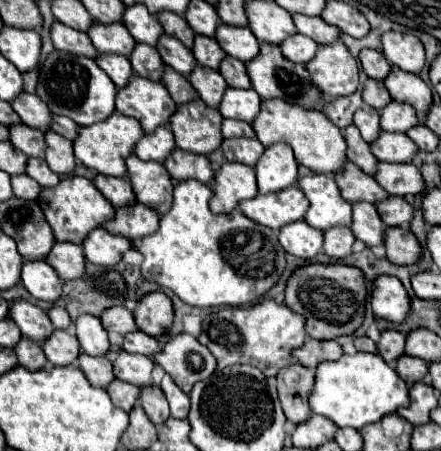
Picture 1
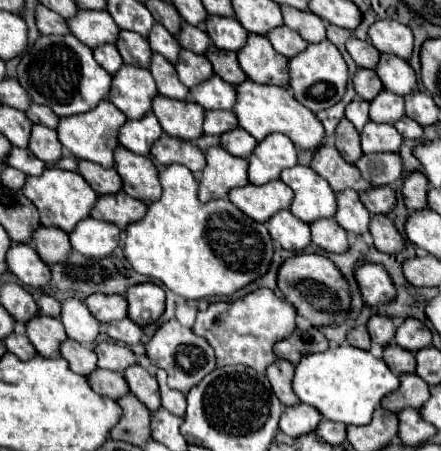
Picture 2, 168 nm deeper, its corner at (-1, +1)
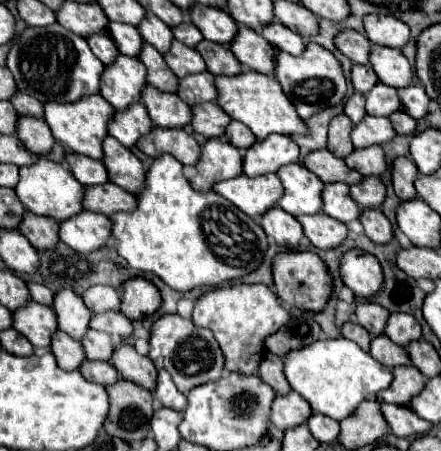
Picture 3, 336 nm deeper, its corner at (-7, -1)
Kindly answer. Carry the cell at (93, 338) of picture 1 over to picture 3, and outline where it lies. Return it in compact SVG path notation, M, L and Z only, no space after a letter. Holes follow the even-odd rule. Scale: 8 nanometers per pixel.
M62 290L54 296L54 312L58 316L58 328L70 334L74 340L82 340L90 328L92 312L84 306L82 296L72 290Z

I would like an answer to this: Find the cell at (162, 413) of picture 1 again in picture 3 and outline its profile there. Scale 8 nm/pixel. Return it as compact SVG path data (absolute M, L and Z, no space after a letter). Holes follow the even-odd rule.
M118 344L116 352L112 356L112 364L120 372L122 378L126 378L130 382L136 382L138 386L144 386L146 390L154 392L158 370L148 356L140 356L128 344Z

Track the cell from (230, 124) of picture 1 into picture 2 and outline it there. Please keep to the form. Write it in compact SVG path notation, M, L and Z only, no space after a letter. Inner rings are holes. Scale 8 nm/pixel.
M206 110L206 114L204 114L204 134L222 134L236 126L238 126L238 120L236 120L234 112Z

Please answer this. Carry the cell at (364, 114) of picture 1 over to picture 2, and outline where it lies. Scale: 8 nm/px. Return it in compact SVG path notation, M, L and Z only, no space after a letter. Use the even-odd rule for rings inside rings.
M356 96L348 106L346 106L346 118L354 124L354 128L360 132L364 128L364 124L370 120L368 116L368 108L370 104L366 100L362 100L360 96Z

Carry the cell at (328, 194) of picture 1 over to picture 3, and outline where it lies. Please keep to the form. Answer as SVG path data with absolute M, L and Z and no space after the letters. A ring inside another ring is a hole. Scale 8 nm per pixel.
M302 164L282 166L276 174L284 184L284 196L278 202L280 208L284 208L292 216L320 212L320 204L324 204L324 182L320 182L316 174L308 172L308 168Z

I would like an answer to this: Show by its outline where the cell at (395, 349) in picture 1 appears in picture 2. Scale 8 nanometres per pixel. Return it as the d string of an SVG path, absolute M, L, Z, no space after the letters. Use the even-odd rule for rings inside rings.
M374 314L368 324L366 324L368 332L370 332L370 338L372 342L380 344L380 346L386 346L392 342L392 336L396 332L396 324L392 322L392 318L388 316L380 316L380 314Z

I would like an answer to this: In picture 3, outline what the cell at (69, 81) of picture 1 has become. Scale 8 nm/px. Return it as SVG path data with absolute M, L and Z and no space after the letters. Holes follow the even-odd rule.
M60 24L46 28L26 28L12 40L6 64L18 84L18 90L38 98L40 102L68 104L92 94L100 94L104 64L92 54L84 38L72 34Z

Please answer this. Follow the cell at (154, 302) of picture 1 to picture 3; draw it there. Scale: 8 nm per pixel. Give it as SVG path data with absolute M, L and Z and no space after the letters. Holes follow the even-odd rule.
M132 278L124 284L122 312L130 320L144 320L152 316L160 306L162 306L162 296L152 282L144 278Z

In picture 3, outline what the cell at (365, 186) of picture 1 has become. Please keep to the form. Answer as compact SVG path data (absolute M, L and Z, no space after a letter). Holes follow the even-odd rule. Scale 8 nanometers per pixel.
M316 150L306 156L304 166L312 170L324 184L332 182L344 182L348 186L362 180L362 174L348 168L344 160L338 160L330 150Z

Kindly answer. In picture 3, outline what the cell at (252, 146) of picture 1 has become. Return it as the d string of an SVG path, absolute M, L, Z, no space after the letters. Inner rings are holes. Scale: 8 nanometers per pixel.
M232 120L226 128L226 138L232 146L236 146L238 150L246 150L248 146L252 146L256 142L256 136L252 134L252 130L236 120Z

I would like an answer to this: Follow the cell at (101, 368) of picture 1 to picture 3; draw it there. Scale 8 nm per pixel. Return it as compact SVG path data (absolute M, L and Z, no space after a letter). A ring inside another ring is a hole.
M62 330L54 332L52 336L52 354L56 356L58 366L62 370L78 370L86 360L84 346L74 338L70 338L68 334L64 334Z

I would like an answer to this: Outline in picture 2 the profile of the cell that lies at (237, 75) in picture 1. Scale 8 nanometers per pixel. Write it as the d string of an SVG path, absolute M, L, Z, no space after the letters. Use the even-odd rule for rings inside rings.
M210 44L210 48L206 50L206 58L210 60L214 74L220 76L222 80L230 82L230 84L240 84L246 80L246 74L242 72L236 52L228 52L228 50L220 50L214 44Z

